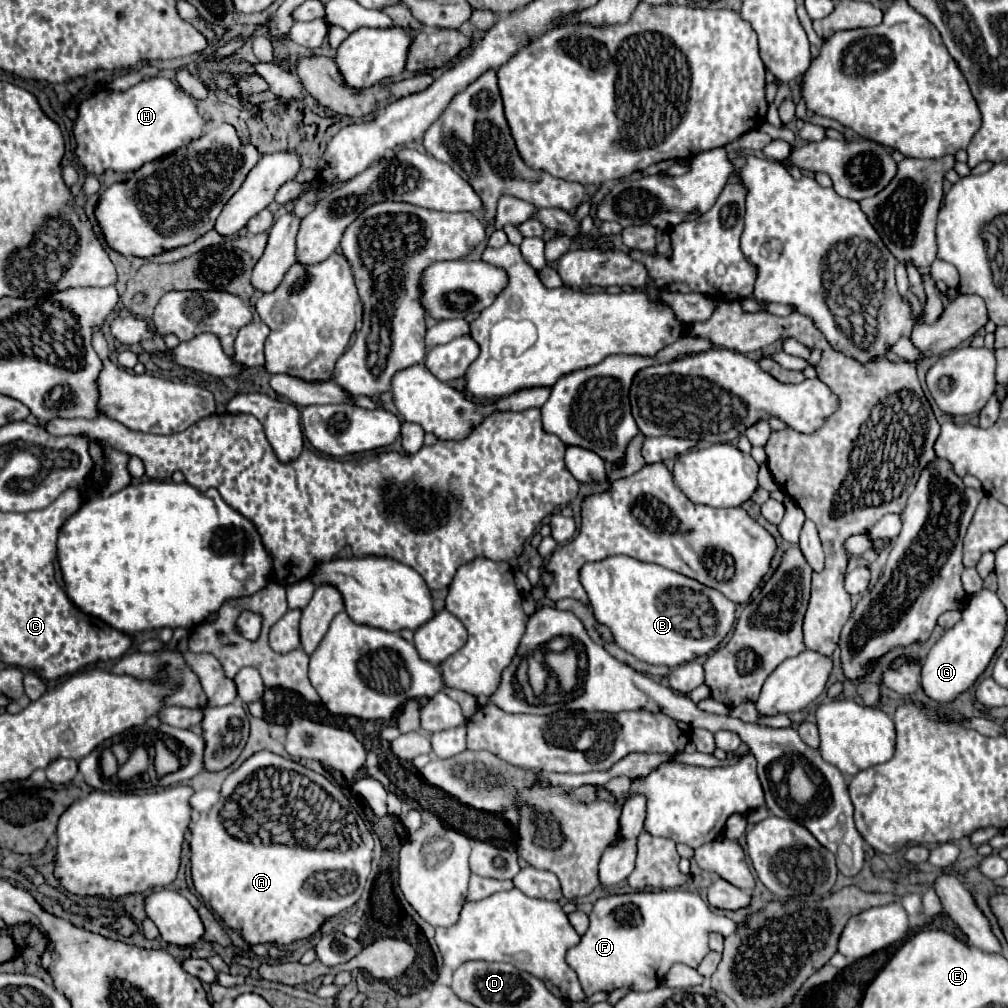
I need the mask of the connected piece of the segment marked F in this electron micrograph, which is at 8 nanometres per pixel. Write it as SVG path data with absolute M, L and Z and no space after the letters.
M661 890L661 892L631 892L631 894L611 894L599 898L593 904L589 914L589 928L581 936L581 942L567 952L567 964L575 970L585 996L593 996L595 992L611 992L617 988L629 990L653 990L663 984L665 974L677 962L683 962L691 968L697 968L701 960L709 952L709 932L721 932L723 936L731 936L739 930L739 924L729 920L723 914L713 914L707 904L695 892L683 890Z

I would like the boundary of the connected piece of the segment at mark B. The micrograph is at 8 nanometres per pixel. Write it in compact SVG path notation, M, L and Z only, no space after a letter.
M609 556L597 562L587 562L579 570L579 578L587 592L589 606L593 608L597 622L611 630L613 640L623 650L647 664L663 664L673 668L697 656L707 656L723 642L723 638L735 622L737 606L731 600L727 600L721 592L715 592L713 588L699 584L697 580L691 580L659 564L647 564L629 556Z

